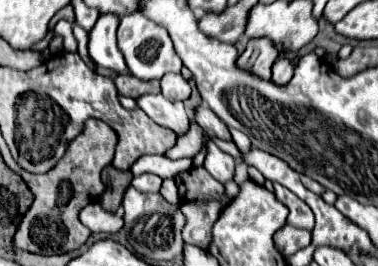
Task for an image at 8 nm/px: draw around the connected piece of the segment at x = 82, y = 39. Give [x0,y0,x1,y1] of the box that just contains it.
[73,23,96,70]

